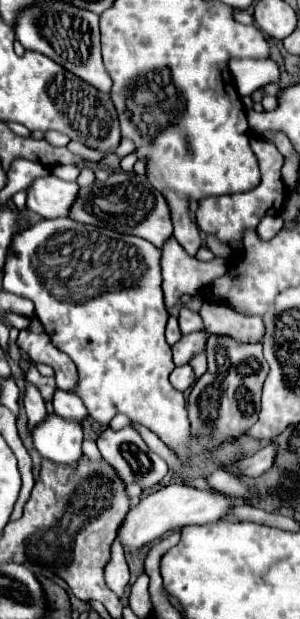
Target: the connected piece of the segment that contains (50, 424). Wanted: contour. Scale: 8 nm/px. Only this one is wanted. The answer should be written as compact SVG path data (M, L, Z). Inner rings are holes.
M52 414L34 430L34 446L42 458L56 464L76 464L82 458L82 426Z

